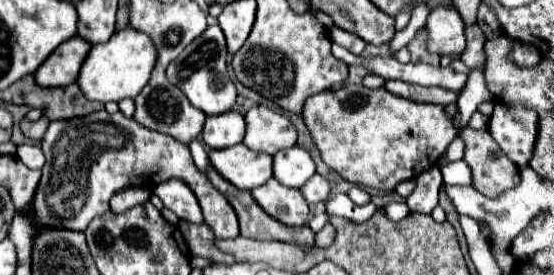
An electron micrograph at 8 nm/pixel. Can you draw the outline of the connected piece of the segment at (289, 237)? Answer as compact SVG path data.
M208 166L206 176L226 196L226 200L234 206L238 220L240 220L240 234L244 238L314 244L314 232L308 226L288 228L286 224L272 220L272 216L268 216L256 204L256 200L252 200L250 192L240 192L238 188L232 188L232 184L228 184L228 180L224 180L222 176L216 176L216 170L212 166Z

